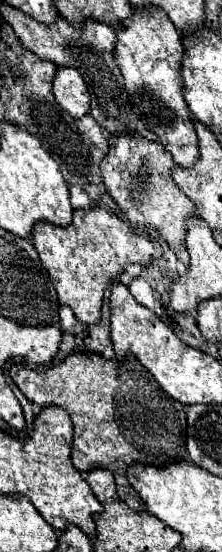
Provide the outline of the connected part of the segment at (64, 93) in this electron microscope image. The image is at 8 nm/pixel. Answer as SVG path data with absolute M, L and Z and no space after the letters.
M59 68L53 80L57 104L75 120L89 114L89 92L83 76L75 68Z

